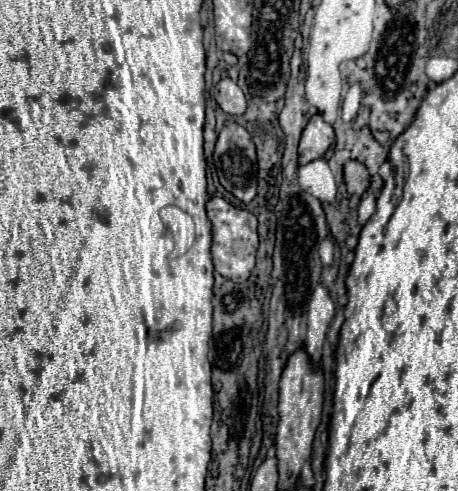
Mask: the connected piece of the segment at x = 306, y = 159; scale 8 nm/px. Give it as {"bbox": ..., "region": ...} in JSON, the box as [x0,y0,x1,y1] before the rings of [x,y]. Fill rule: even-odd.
{"bbox":[298,114,336,166],"region":[[[316,114],[308,122],[308,126],[306,126],[304,134],[302,134],[302,140],[300,140],[300,150],[298,150],[300,166],[310,164],[312,160],[324,158],[324,154],[334,144],[334,140],[336,140],[334,128],[330,124],[326,124],[320,114]]]}

